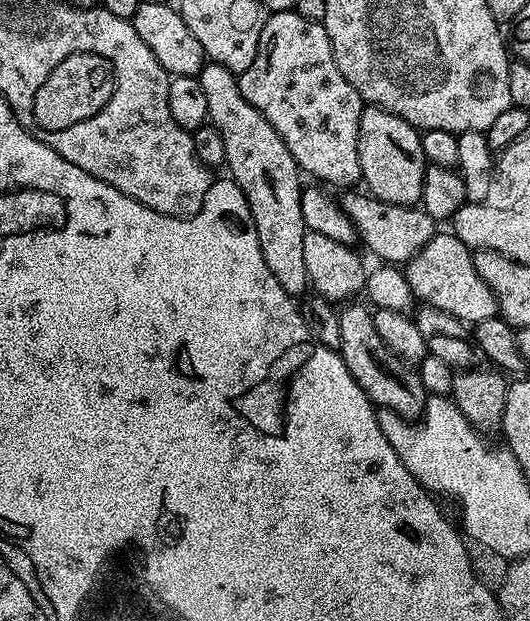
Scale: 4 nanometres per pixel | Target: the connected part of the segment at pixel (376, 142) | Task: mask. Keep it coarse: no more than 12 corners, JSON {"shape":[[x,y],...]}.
{"shape":[[379,106],[360,116],[365,189],[418,206],[427,160],[419,130]]}

